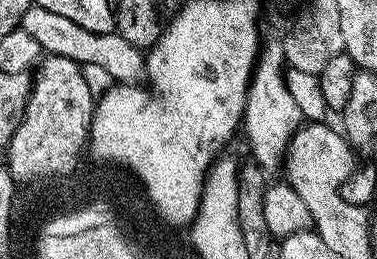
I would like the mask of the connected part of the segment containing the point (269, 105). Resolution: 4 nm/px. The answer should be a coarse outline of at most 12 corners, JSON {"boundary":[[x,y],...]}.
{"boundary":[[258,57],[243,134],[261,164],[280,163],[303,125],[285,57]]}

